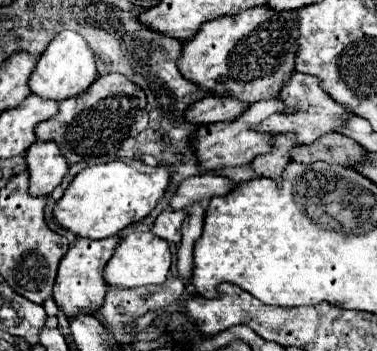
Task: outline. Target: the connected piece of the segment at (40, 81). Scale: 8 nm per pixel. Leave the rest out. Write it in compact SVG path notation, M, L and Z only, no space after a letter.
M65 30L61 34L57 34L47 48L43 50L39 62L35 64L33 74L29 76L29 90L45 100L65 100L71 98L75 94L81 94L83 90L89 88L89 84L95 82L97 78L97 70L95 70L95 56L89 50L89 46L85 44L85 40L81 36L77 36L77 32Z

